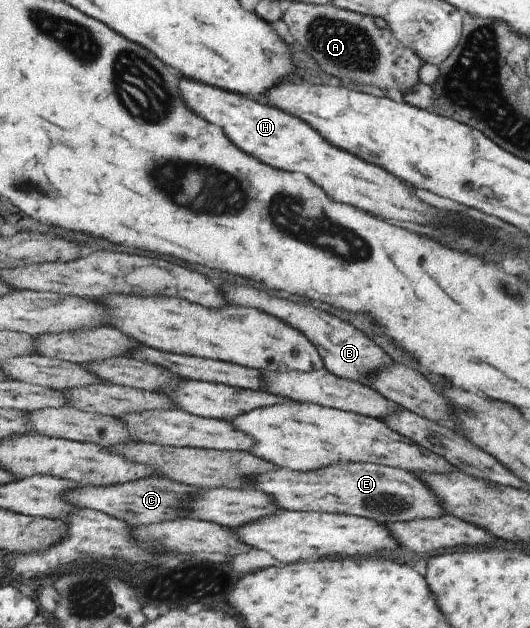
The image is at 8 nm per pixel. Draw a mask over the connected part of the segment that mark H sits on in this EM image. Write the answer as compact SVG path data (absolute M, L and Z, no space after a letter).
M187 76L181 78L179 90L185 104L201 118L221 126L235 146L279 170L307 174L319 188L323 188L337 202L351 204L363 212L393 222L405 220L405 222L425 224L425 222L445 220L443 212L417 200L409 192L409 188L401 184L395 176L359 160L359 156L353 156L347 150L341 150L339 146L325 140L321 132L315 130L311 124L281 108L271 106L262 99L207 86Z

